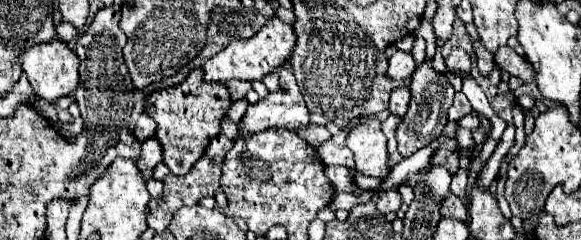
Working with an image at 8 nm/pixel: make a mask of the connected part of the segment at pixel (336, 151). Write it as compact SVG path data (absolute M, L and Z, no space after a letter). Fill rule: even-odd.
M325 146L321 148L321 158L325 164L345 164L347 168L351 168L351 178L353 180L355 169L354 155L351 154L351 150L347 146L343 148L337 148L337 146Z

